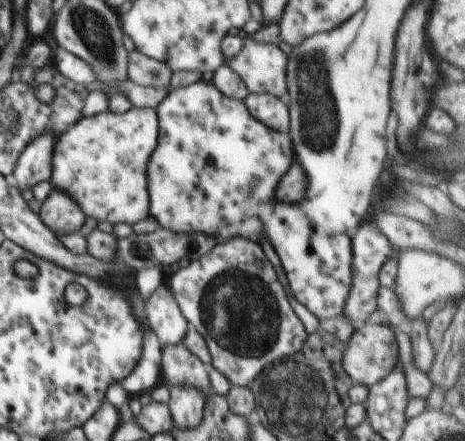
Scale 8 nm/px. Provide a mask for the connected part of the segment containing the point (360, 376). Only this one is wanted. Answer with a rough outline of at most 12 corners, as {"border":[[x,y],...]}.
{"border":[[365,323],[346,340],[343,368],[372,387],[399,363],[393,327]]}

